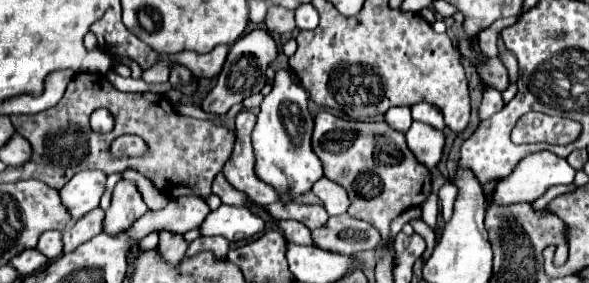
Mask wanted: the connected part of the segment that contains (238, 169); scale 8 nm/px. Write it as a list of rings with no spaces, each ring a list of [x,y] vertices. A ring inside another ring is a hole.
[[[240,111],[236,119],[236,147],[232,157],[226,161],[222,173],[224,177],[242,193],[246,193],[252,201],[260,205],[270,205],[280,201],[280,195],[272,185],[264,185],[264,181],[256,179],[254,171],[254,153],[252,153],[252,129],[256,125],[256,115],[252,111]]]

